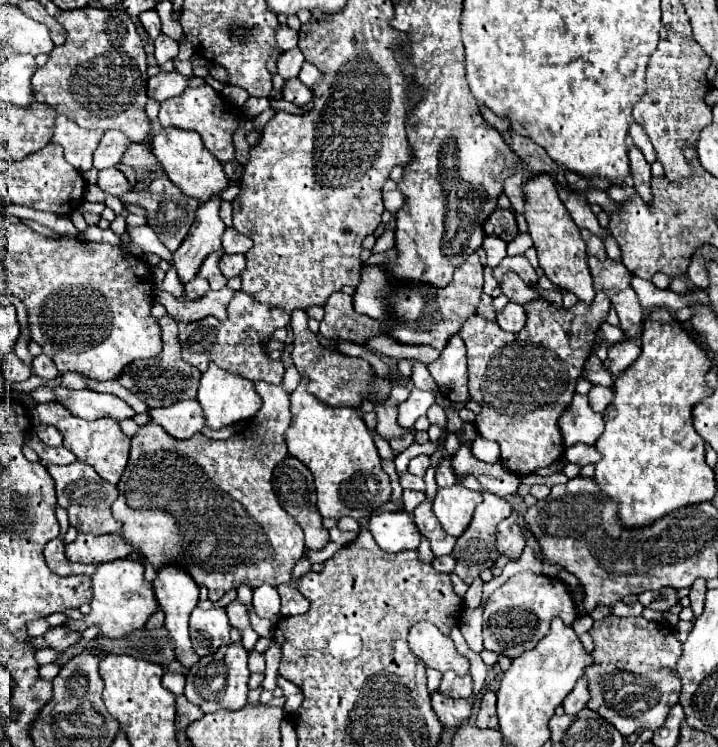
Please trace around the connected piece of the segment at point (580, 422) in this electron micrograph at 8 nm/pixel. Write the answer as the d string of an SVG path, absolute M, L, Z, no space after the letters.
M578 393L574 395L568 409L562 413L558 425L560 425L566 447L576 443L594 445L604 431L602 415L592 411L586 395L578 395Z

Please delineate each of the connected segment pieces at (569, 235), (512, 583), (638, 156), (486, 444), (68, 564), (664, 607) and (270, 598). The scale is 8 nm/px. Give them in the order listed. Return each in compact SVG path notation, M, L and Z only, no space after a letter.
M540 173L536 175L536 179L528 179L522 185L522 191L524 191L524 203L526 203L524 217L528 223L528 233L534 241L534 249L538 253L538 261L546 277L558 287L572 291L580 301L590 303L596 293L592 289L592 277L590 277L590 269L586 263L588 259L586 243L582 241L580 229L572 221L568 209L560 201L554 181L550 179L550 175Z
M530 571L516 573L502 587L498 587L484 605L484 647L514 659L536 647L536 643L548 635L550 621L554 617L564 619L568 625L578 619L568 587L558 577L534 575Z
M636 145L630 147L628 155L630 155L630 171L632 171L632 177L634 177L636 193L638 193L642 199L650 201L650 197L652 197L652 193L650 193L650 179L652 179L650 163L644 159L642 151L640 151Z
M476 435L474 443L472 443L472 453L478 459L486 461L486 463L494 463L494 461L498 463L500 461L500 447L498 447L498 443L488 441L488 439L480 437L480 435Z
M58 535L54 539L50 539L46 543L46 549L44 549L44 557L46 557L46 565L58 573L58 575L80 575L80 573L96 573L96 565L84 565L84 563L72 563L70 559L66 559L64 555L64 537Z
M660 589L660 591L646 591L646 593L640 593L638 595L638 601L644 605L644 607L650 607L650 609L656 609L656 611L668 611L672 605L678 603L676 599L676 591L674 589Z
M260 585L254 589L254 609L260 617L274 621L280 615L280 596L276 587Z

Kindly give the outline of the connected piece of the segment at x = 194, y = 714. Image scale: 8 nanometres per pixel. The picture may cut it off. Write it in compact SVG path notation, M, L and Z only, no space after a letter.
M176 697L176 701L178 701L178 711L182 713L180 719L178 719L178 731L180 731L180 729L186 729L188 723L192 723L192 721L196 721L196 719L200 719L200 717L204 715L204 713L200 711L200 707L188 703L186 697Z

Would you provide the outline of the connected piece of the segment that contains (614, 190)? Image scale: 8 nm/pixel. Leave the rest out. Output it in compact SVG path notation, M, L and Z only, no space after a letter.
M612 185L606 193L608 193L608 197L610 197L612 201L622 203L622 201L626 201L626 199L630 199L630 197L634 195L634 187L632 187L632 185L624 185L624 187L616 187L616 185Z

